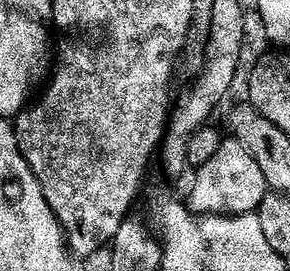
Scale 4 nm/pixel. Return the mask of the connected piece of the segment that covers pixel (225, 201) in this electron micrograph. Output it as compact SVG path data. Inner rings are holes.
M237 140L223 141L222 147L210 162L197 167L194 187L190 190L188 205L195 214L252 214L266 199L268 187L264 171L248 148Z

